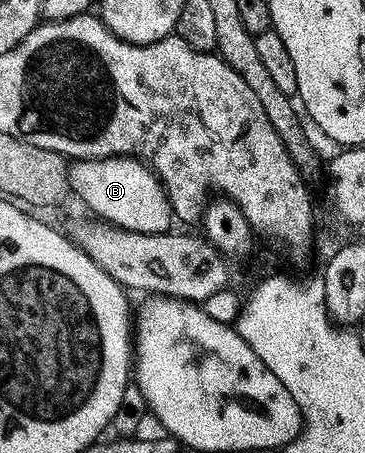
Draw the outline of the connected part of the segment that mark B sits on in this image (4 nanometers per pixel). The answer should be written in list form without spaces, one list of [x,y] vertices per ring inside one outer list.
[[[116,155],[114,159],[83,159],[74,162],[69,168],[69,186],[72,194],[78,195],[98,220],[112,223],[114,227],[121,227],[125,231],[139,231],[141,233],[157,233],[170,230],[173,214],[165,188],[152,170],[142,160],[127,155]]]

